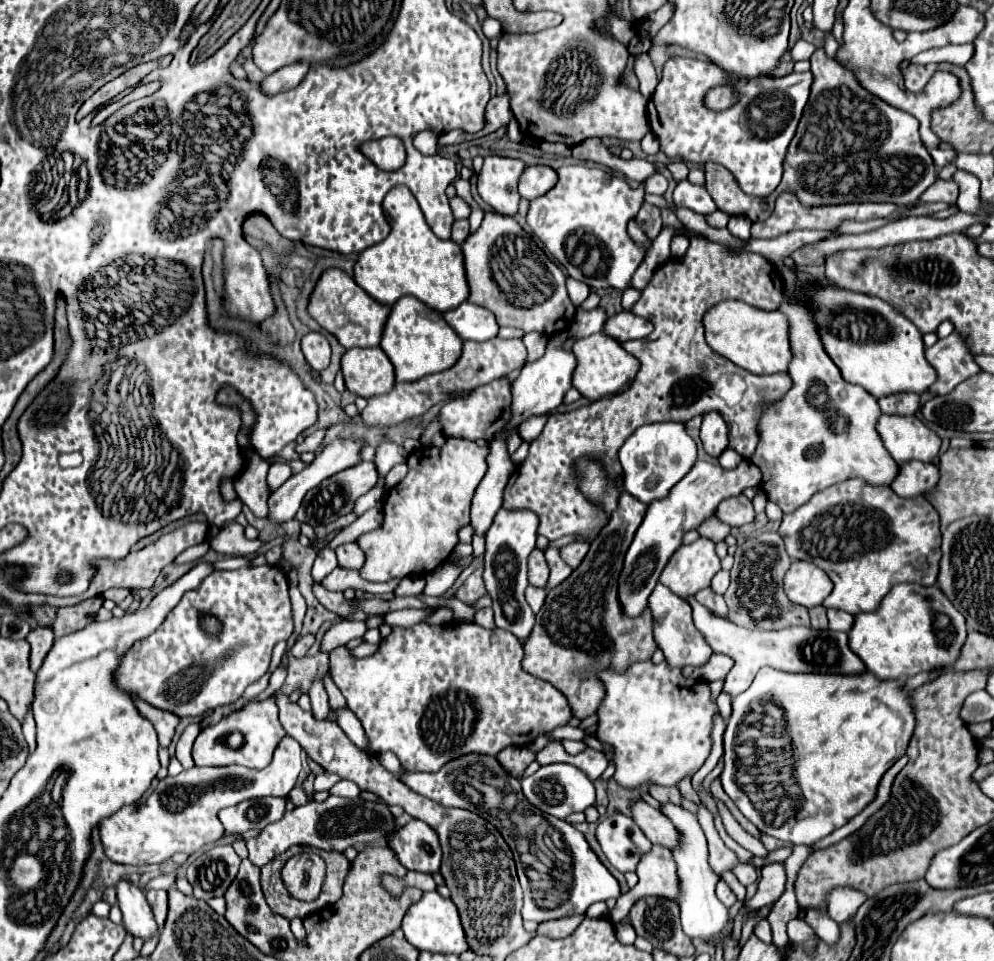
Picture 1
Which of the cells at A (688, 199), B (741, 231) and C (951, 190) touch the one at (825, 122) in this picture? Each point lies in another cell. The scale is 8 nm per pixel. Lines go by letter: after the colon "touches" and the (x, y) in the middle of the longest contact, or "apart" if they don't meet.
A: touches (710, 196)
B: touches (743, 216)
C: touches (926, 190)

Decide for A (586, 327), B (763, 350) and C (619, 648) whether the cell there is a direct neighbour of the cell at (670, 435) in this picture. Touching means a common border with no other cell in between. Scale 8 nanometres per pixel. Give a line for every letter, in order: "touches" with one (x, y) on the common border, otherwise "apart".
A: apart
B: apart
C: touches (635, 497)

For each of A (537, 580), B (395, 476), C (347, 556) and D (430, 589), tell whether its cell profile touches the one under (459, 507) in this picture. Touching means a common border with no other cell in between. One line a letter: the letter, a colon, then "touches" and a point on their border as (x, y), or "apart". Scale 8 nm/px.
A: apart
B: touches (403, 477)
C: touches (363, 554)
D: touches (437, 567)

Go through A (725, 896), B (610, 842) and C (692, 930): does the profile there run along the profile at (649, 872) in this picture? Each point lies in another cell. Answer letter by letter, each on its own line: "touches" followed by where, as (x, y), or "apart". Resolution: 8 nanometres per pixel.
A: apart
B: touches (641, 858)
C: touches (677, 874)

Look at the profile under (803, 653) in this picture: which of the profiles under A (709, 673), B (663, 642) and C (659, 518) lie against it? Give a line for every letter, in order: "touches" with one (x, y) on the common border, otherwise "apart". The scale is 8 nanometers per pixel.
A: touches (732, 661)
B: touches (697, 627)
C: apart

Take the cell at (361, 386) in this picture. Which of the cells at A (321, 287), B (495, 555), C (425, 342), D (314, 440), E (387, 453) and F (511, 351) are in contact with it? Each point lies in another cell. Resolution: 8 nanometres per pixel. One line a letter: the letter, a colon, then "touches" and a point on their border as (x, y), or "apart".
A: touches (362, 347)
B: apart
C: touches (390, 362)
D: apart
E: apart
F: touches (383, 393)

